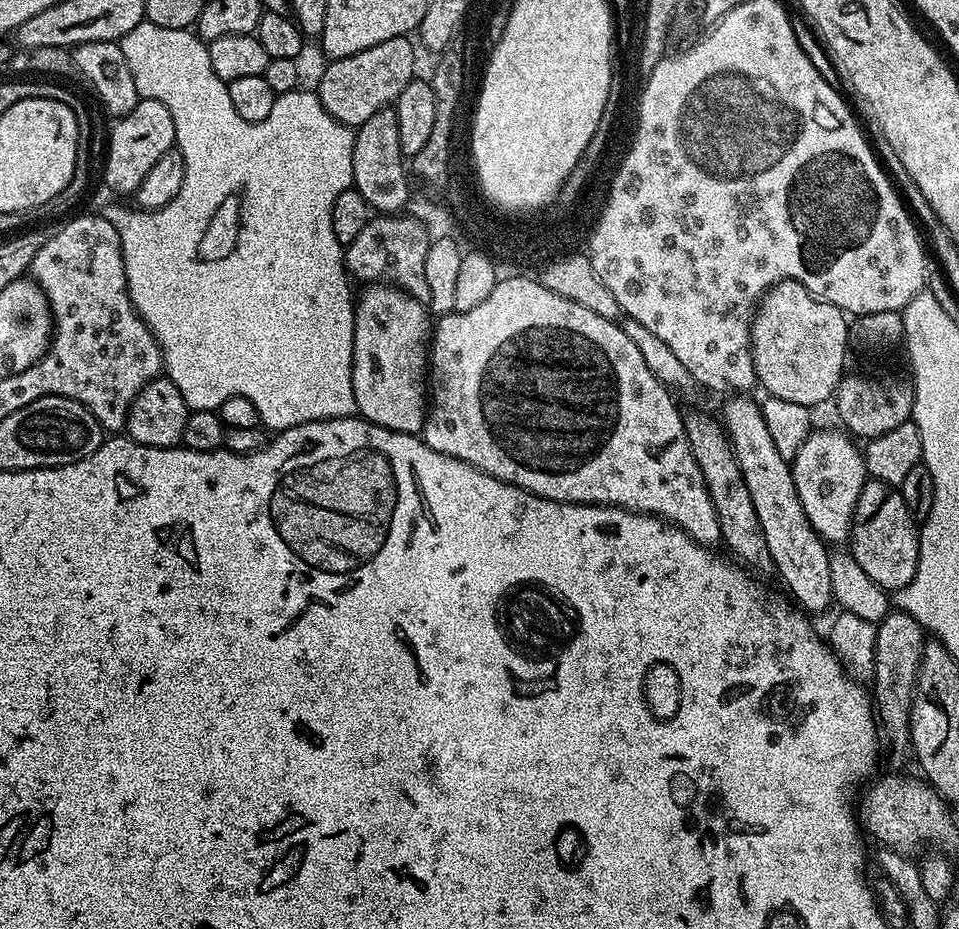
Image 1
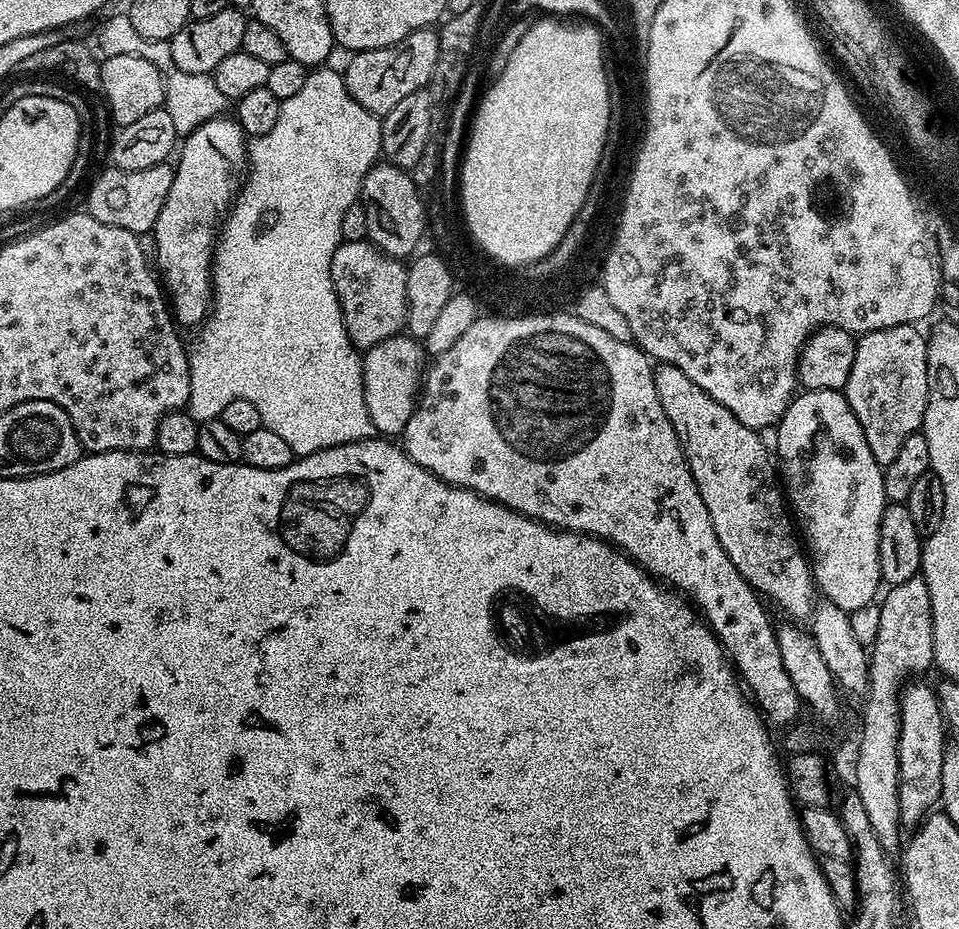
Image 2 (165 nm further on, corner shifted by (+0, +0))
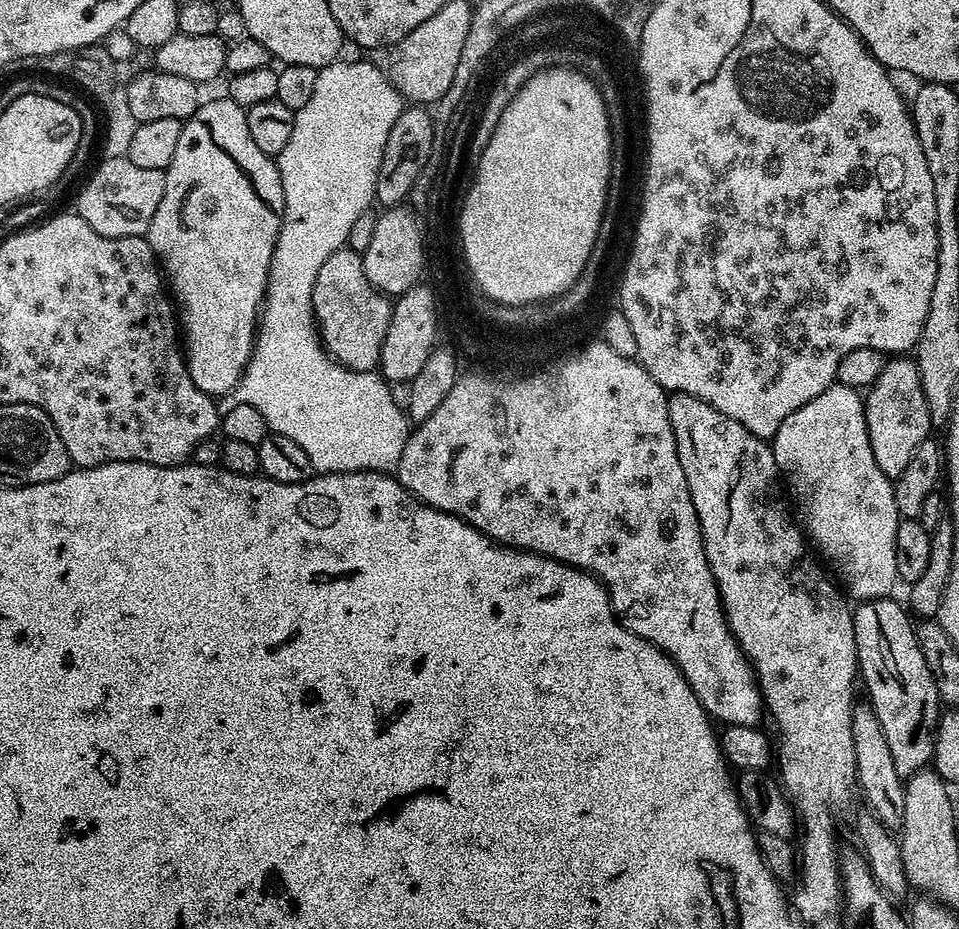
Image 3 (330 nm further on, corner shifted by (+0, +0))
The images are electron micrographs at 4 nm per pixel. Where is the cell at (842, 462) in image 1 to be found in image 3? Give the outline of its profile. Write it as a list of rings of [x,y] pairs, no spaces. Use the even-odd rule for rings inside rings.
[[[833,382],[818,394],[818,398],[810,398],[806,406],[794,410],[790,418],[780,423],[775,436],[771,437],[770,447],[790,500],[792,495],[791,503],[803,535],[821,557],[824,555],[832,563],[831,571],[840,575],[843,591],[856,602],[891,597],[892,587],[898,584],[896,535],[902,517],[894,502],[893,481],[882,474],[882,470],[878,470],[878,462],[874,462],[861,393],[845,384]]]

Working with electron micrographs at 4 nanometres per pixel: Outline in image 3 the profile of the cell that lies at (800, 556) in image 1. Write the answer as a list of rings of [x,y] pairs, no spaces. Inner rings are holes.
[[[857,703],[852,710],[852,733],[854,734],[854,754],[856,755],[856,783],[859,791],[864,791],[868,802],[867,809],[876,815],[889,830],[899,830],[904,821],[904,785],[905,781],[894,768],[890,755],[890,745],[886,743],[886,734],[867,703]]]

